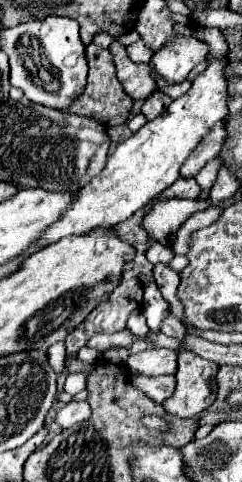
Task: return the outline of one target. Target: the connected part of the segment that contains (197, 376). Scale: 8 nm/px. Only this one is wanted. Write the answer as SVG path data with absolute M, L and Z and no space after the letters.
M180 348L176 392L164 402L164 410L178 418L194 418L214 402L214 376L218 366L192 350Z

